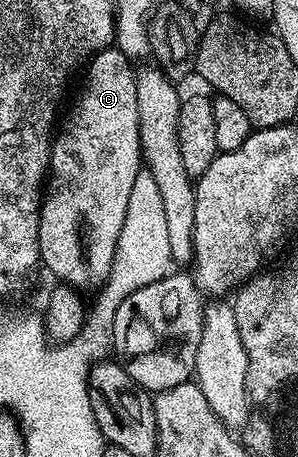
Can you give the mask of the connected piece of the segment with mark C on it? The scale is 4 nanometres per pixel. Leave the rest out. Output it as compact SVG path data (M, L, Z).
M116 47L102 49L94 54L88 62L85 70L86 82L82 85L82 94L74 101L74 106L70 109L70 114L66 117L66 122L61 122L56 136L50 146L50 167L48 170L48 192L42 198L42 207L38 211L38 256L43 266L47 265L56 276L59 282L73 287L79 291L86 289L101 290L110 278L110 264L114 262L116 247L120 239L120 231L124 227L124 219L128 215L128 195L132 195L132 183L136 183L136 175L143 168L142 144L140 143L140 127L138 126L138 108L136 107L136 69L131 58L126 57Z

